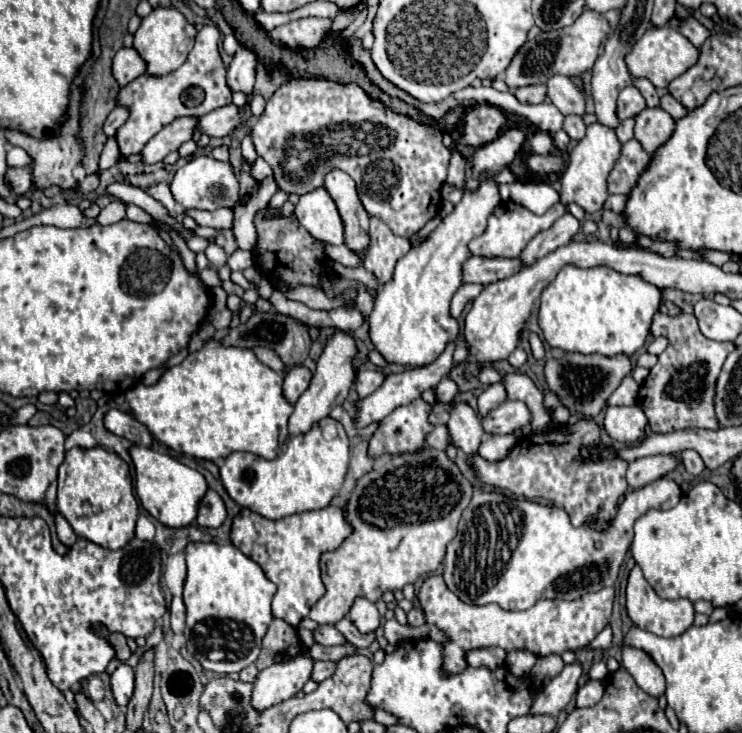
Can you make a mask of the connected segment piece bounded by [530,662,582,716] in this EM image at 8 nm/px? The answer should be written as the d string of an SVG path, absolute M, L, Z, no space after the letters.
M574 662L570 666L564 666L562 674L558 674L550 684L546 684L540 694L542 698L536 698L536 704L532 704L530 714L548 714L558 716L566 706L570 704L572 696L578 690L578 678L582 676L582 668Z

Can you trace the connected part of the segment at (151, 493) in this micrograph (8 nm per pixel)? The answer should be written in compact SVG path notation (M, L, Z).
M132 446L128 452L130 452L130 458L136 468L136 494L142 502L142 506L158 522L162 522L170 528L182 528L182 526L192 524L196 520L200 500L208 490L204 476L200 472L184 466L182 462L170 458L168 454L160 454L152 448Z

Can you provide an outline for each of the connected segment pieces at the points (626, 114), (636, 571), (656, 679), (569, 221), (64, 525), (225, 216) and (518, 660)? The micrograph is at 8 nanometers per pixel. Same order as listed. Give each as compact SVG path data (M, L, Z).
M628 86L620 92L620 96L618 96L618 116L620 116L620 120L632 118L632 116L640 114L644 108L646 108L646 102L644 102L644 98L642 98L642 94L636 86Z
M634 566L630 570L630 576L628 576L628 586L626 586L626 610L628 610L628 616L630 620L638 626L638 628L644 628L656 636L678 636L682 634L686 628L692 626L694 622L694 604L686 598L680 598L680 600L664 600L660 598L652 586L646 582L642 570L638 566Z
M622 646L622 664L634 676L636 684L650 696L660 698L666 690L666 680L658 664L644 652L632 646Z
M566 212L564 216L560 216L560 220L556 220L556 224L552 224L552 228L540 232L520 254L520 258L530 266L534 264L538 258L544 258L546 254L554 252L556 248L570 244L574 234L580 230L580 220L576 216L572 216L570 212Z
M58 512L56 514L56 532L58 532L58 538L60 538L60 542L64 544L64 546L72 546L78 538L76 538L76 534L74 534L74 530L70 528L70 524L66 522L66 518Z
M218 208L212 212L204 210L188 210L188 216L196 220L198 226L210 226L210 228L232 228L234 226L234 212L232 208Z
M516 650L516 652L508 652L508 670L514 676L528 676L532 666L536 662L536 656L532 652L526 650Z

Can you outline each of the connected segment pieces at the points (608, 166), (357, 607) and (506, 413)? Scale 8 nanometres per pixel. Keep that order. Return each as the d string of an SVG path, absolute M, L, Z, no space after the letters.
M594 122L594 124L586 126L586 136L568 154L568 164L566 164L566 168L560 176L560 182L562 182L560 202L564 206L568 206L570 202L576 202L588 214L600 210L604 206L606 198L608 198L606 178L608 178L608 172L614 168L616 160L620 158L620 150L622 150L622 142L618 140L618 136L612 128L602 126L600 122Z
M356 598L354 600L354 604L352 604L350 612L348 612L348 618L354 622L354 626L362 634L374 632L380 626L380 614L378 614L376 606L366 598Z
M506 400L484 418L484 432L488 434L514 434L528 426L532 414L520 400Z

